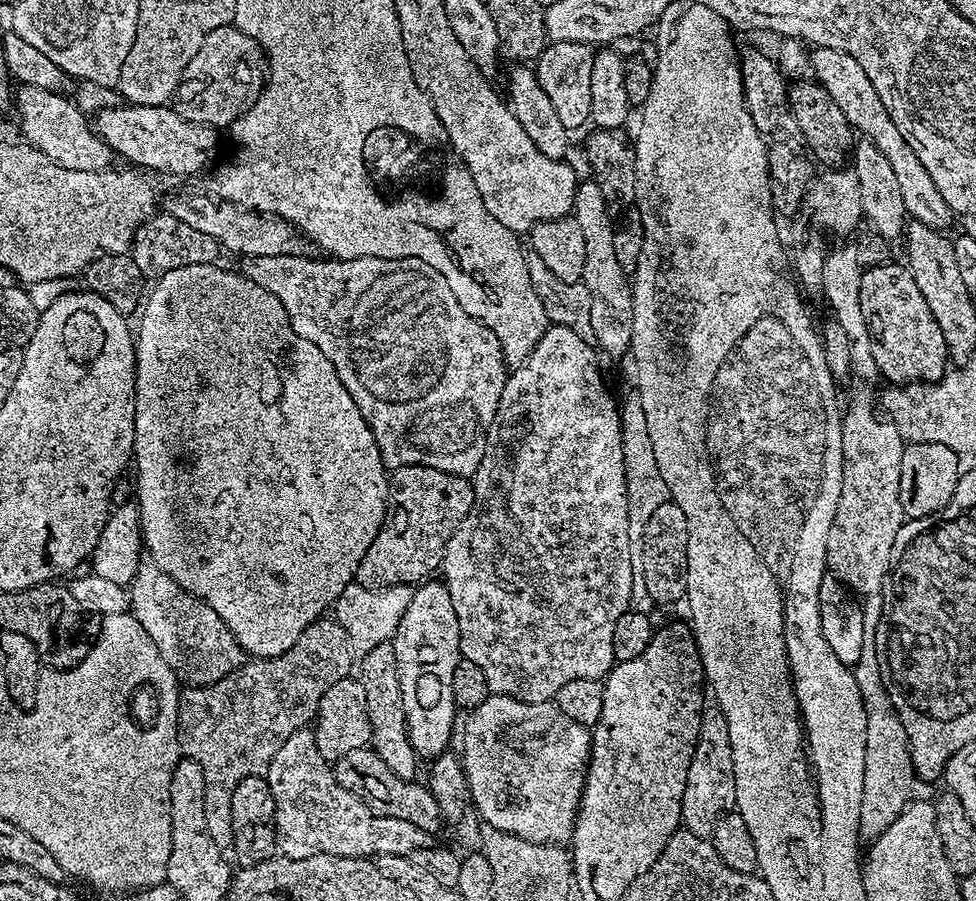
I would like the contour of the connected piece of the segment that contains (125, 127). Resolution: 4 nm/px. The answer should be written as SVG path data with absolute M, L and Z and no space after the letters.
M133 104L119 108L107 108L105 112L97 112L94 116L96 135L102 137L117 157L125 156L140 168L153 168L156 172L173 172L176 176L192 176L200 172L208 164L208 159L216 152L217 129L207 124L195 124L176 113L175 107L142 106Z

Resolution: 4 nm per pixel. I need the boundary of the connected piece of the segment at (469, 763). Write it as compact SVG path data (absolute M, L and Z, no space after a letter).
M489 695L486 702L482 702L480 708L471 709L468 725L464 728L464 773L468 775L468 795L477 812L486 823L500 834L517 837L526 840L530 844L541 846L564 846L572 839L572 832L576 829L576 809L580 806L580 794L584 791L584 774L588 771L588 757L592 754L592 734L585 725L570 722L556 709L555 703L547 704L523 704L509 696Z

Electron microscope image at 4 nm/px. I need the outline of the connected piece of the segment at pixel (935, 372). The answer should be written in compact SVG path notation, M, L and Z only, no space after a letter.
M903 263L865 267L860 274L860 298L876 372L884 375L889 385L920 386L944 379L944 363L950 360L946 338L942 338L942 330L938 330L938 322L934 322L934 314L930 306L926 306L918 282L914 282Z

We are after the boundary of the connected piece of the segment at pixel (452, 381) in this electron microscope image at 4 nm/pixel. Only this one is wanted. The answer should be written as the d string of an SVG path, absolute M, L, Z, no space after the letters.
M297 254L295 256L246 256L243 257L242 275L250 282L270 290L278 302L286 310L294 330L306 342L314 342L326 358L338 370L338 378L342 378L342 386L350 390L350 398L354 398L354 406L366 418L370 430L374 434L374 442L380 451L380 461L383 462L385 469L395 470L402 466L430 466L434 470L449 472L455 476L473 477L478 470L478 462L482 462L482 454L486 450L486 438L490 426L494 422L494 414L498 410L498 402L502 398L504 381L506 379L506 365L502 346L498 338L491 332L485 324L478 322L462 306L458 306L458 298L450 291L450 282L438 274L426 262L411 256L405 260L383 260L373 256L359 256L353 260L338 260L335 258L320 258L324 260L311 260L308 256Z

